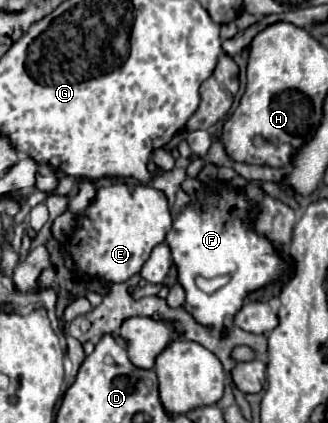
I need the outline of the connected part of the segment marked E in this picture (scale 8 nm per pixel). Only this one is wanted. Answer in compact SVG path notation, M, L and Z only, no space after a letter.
M117 183L97 187L95 199L77 215L75 227L63 243L63 251L73 259L79 279L101 277L109 283L123 283L141 271L155 245L163 243L173 217L163 191L143 183Z

